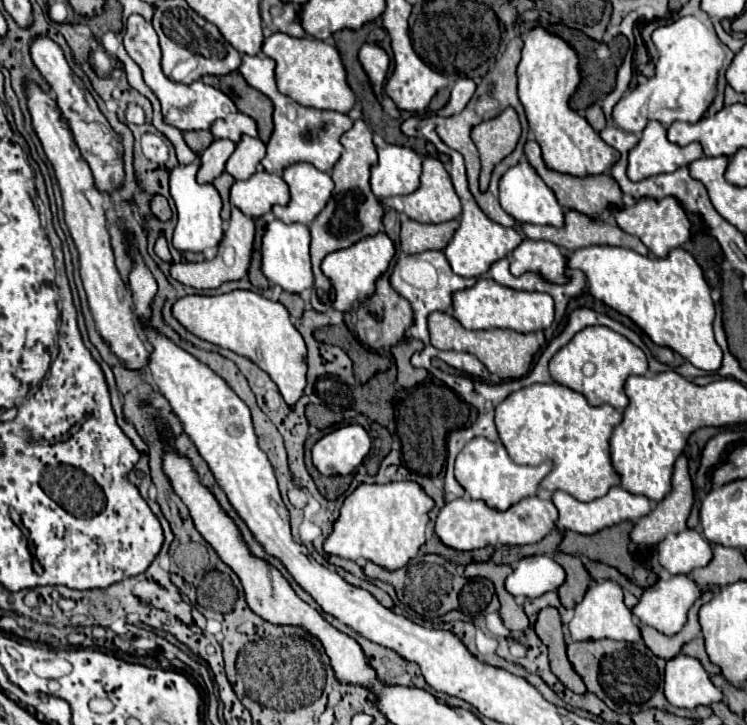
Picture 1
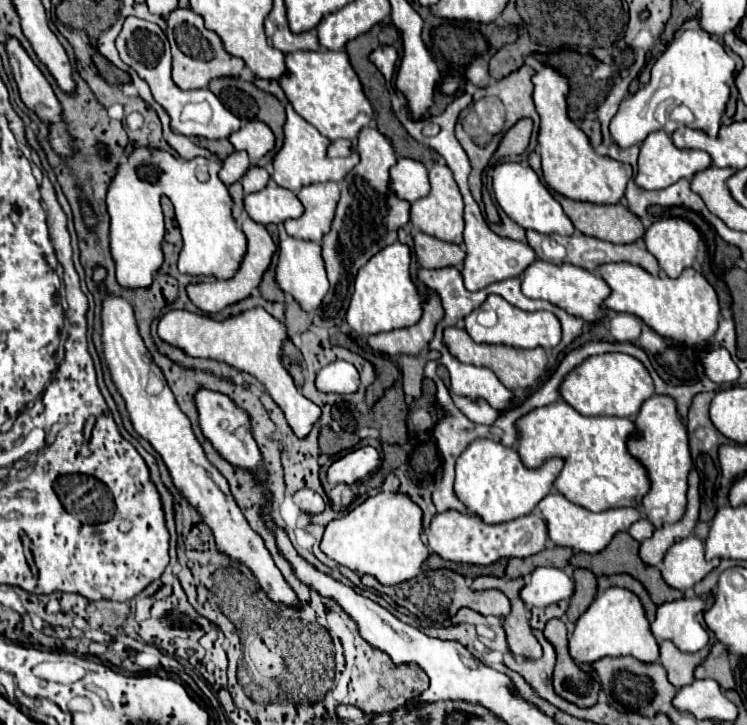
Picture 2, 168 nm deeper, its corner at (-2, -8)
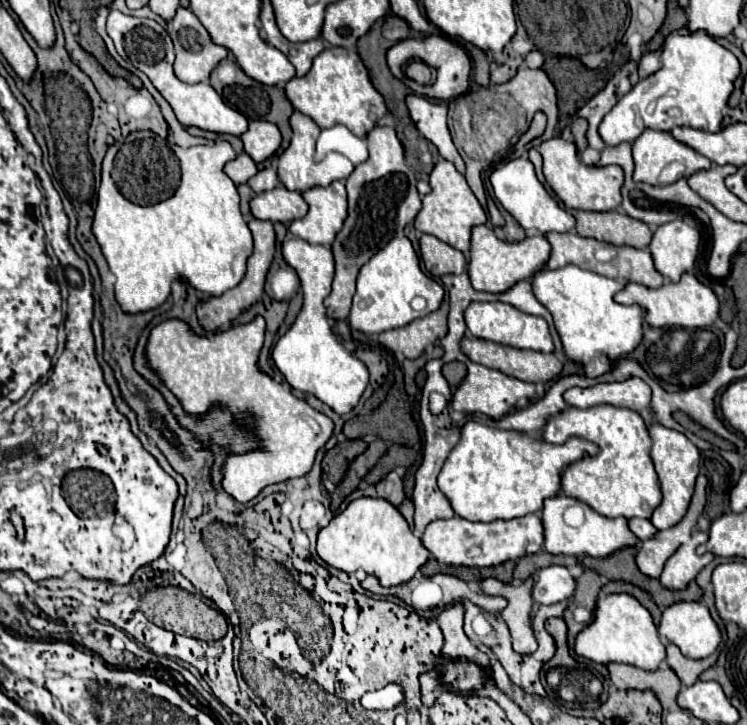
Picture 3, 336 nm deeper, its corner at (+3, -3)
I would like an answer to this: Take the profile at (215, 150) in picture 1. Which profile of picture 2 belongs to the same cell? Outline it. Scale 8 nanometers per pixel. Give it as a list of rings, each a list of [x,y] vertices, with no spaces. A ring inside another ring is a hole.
[[[234,152],[232,156],[228,156],[224,160],[224,166],[218,176],[226,186],[230,186],[230,184],[238,182],[248,168],[250,168],[250,156],[246,152]]]

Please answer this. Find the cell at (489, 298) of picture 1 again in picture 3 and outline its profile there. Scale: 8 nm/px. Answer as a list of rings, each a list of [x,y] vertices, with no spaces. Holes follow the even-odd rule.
[[[475,301],[475,303],[471,303],[465,309],[465,323],[467,323],[467,329],[471,331],[473,337],[479,337],[485,341],[511,345],[517,349],[543,351],[543,353],[553,351],[553,339],[551,339],[547,321],[543,317],[527,315],[527,313],[523,313],[523,311],[519,311],[513,305],[503,303],[503,301],[493,301],[493,303],[477,303]]]

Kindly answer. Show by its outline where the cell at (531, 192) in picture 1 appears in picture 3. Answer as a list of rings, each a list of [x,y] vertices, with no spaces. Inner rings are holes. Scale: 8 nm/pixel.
[[[509,159],[497,163],[489,181],[493,185],[499,203],[521,223],[523,229],[535,229],[539,233],[547,233],[547,231],[567,233],[575,227],[573,215],[569,215],[563,207],[559,207],[559,203],[545,191],[541,181],[535,177],[533,163],[529,159]]]

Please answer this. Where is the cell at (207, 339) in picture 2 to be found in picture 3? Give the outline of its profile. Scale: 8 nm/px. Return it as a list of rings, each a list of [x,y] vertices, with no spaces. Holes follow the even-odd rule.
[[[261,315],[249,323],[207,335],[197,335],[181,319],[167,319],[151,329],[147,343],[149,365],[181,399],[185,411],[203,413],[215,401],[221,401],[239,421],[243,421],[243,409],[249,409],[257,417],[259,423],[255,425],[265,445],[263,451],[229,457],[223,467],[223,489],[241,503],[253,499],[265,485],[305,475],[311,469],[317,449],[325,445],[333,431],[329,417],[315,411],[305,399],[295,397],[285,385],[259,369],[257,361],[263,349],[263,335],[265,319]]]

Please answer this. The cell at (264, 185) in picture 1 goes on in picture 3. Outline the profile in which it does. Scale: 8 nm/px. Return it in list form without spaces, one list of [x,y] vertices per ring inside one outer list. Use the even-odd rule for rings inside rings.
[[[277,185],[271,191],[253,195],[249,205],[251,205],[251,215],[273,223],[275,221],[291,223],[295,219],[301,219],[307,213],[307,203],[303,201],[301,193],[289,191],[283,185]]]

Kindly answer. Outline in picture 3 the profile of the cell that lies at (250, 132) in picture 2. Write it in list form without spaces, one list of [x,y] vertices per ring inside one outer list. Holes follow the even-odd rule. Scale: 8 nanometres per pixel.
[[[255,119],[249,123],[249,129],[241,135],[241,141],[243,141],[245,153],[255,163],[261,163],[279,149],[281,133],[279,133],[277,125],[273,125],[269,121]]]

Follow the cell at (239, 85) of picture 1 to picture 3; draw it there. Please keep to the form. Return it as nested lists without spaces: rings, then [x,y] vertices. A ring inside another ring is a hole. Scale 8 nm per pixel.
[[[223,59],[211,73],[211,87],[233,107],[237,109],[239,113],[243,113],[245,117],[249,119],[267,119],[269,123],[275,123],[283,135],[283,143],[281,147],[287,147],[289,145],[289,139],[291,139],[291,127],[289,127],[289,117],[293,113],[293,105],[289,103],[289,99],[285,97],[285,91],[283,91],[283,85],[273,85],[273,87],[267,87],[267,85],[261,85],[257,83],[255,79],[247,77],[239,65],[235,65],[231,59]]]

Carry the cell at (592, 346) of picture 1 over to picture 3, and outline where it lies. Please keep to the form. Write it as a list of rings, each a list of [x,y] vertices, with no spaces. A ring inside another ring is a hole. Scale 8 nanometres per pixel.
[[[629,377],[625,381],[613,381],[613,383],[597,383],[593,387],[573,387],[563,393],[563,399],[571,407],[587,409],[601,403],[633,409],[637,413],[645,413],[651,403],[651,389],[649,385],[639,377]]]

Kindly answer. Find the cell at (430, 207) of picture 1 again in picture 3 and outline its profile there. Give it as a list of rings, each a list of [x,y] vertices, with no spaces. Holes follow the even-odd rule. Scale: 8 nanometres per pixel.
[[[439,159],[437,165],[433,167],[433,171],[429,175],[429,185],[431,185],[431,193],[421,199],[423,207],[421,207],[419,215],[415,217],[415,229],[421,233],[435,235],[437,239],[449,243],[451,247],[467,253],[471,227],[475,223],[485,223],[485,219],[487,219],[483,207],[471,193],[465,177],[459,175],[459,171],[455,171],[453,163],[447,163],[445,159]]]

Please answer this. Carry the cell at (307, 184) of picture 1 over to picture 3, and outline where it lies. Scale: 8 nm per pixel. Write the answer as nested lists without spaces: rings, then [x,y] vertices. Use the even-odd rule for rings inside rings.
[[[333,181],[327,187],[311,187],[301,193],[309,205],[305,217],[289,223],[289,231],[317,245],[331,245],[339,227],[343,225],[343,215],[347,215],[347,193],[343,181]]]

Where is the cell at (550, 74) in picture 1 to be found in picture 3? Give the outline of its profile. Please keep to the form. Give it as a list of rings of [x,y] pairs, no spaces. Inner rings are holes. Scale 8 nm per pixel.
[[[551,137],[549,141],[539,145],[539,153],[543,157],[543,175],[555,195],[569,209],[583,211],[611,211],[621,205],[621,187],[625,183],[623,169],[619,165],[585,165],[579,157],[575,143],[565,141],[563,137]]]

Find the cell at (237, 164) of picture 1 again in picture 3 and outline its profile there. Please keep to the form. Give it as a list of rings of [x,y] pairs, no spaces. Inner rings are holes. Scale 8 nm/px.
[[[267,167],[267,169],[261,169],[257,175],[253,175],[247,185],[255,191],[255,193],[263,193],[263,191],[269,191],[273,187],[279,185],[279,179],[277,179],[277,171]]]

